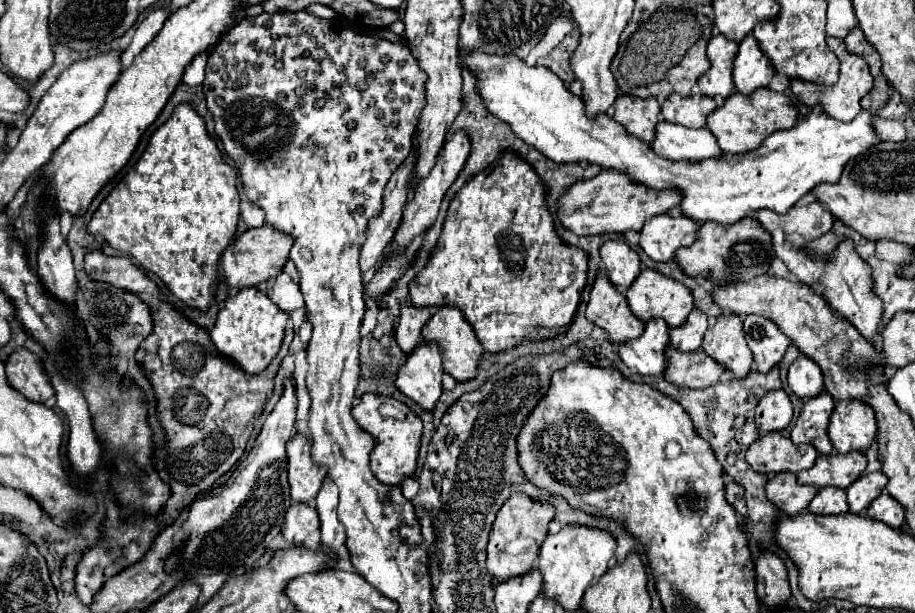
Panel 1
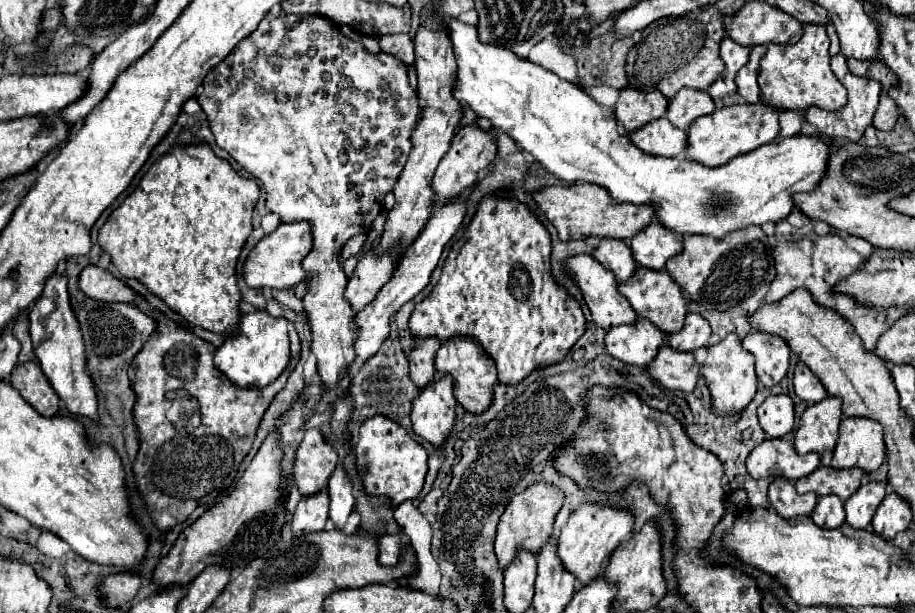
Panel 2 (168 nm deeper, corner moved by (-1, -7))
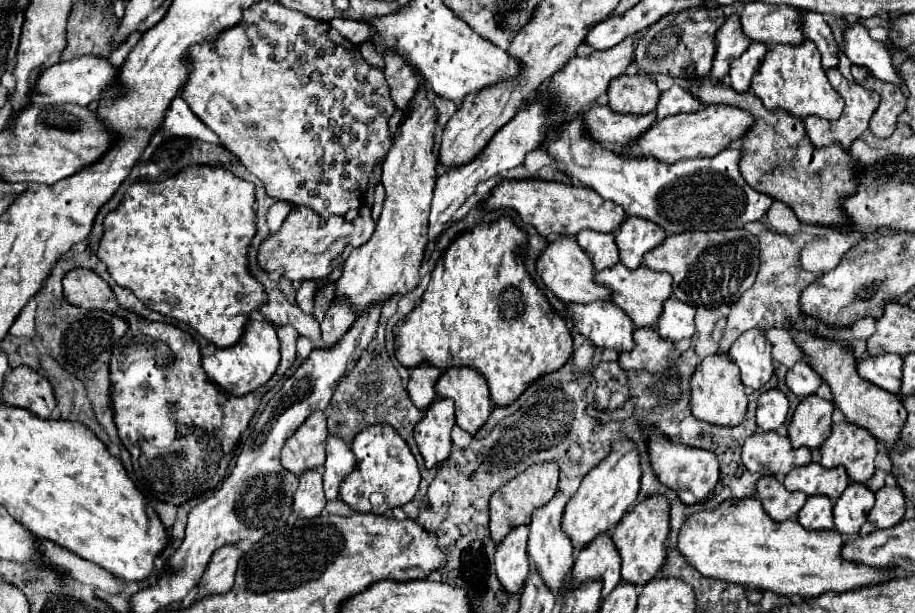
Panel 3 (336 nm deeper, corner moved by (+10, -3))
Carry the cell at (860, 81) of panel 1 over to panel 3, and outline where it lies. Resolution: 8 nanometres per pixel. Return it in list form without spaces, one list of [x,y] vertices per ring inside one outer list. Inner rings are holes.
[[[842,80],[838,92],[846,102],[840,120],[832,122],[816,116],[808,116],[804,120],[806,132],[816,148],[840,144],[848,150],[850,144],[868,128],[868,122],[880,104],[880,96],[876,92],[864,90],[860,84],[850,84],[848,80]]]

